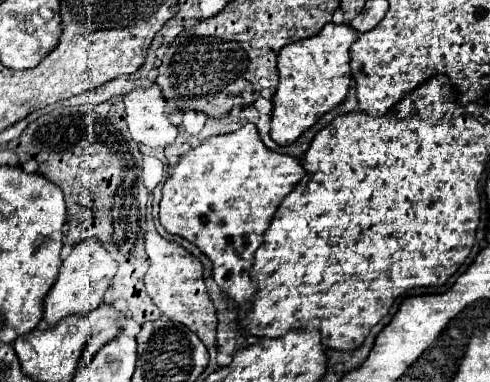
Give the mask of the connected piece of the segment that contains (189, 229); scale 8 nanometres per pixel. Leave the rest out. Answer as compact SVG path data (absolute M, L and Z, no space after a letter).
M245 124L243 128L239 128L239 130L235 130L235 132L227 132L227 134L211 136L211 138L209 138L209 140L205 140L201 146L197 146L197 148L193 148L193 150L185 152L185 154L181 156L179 164L171 170L171 176L167 178L167 182L165 182L165 186L163 186L163 200L161 200L161 206L159 206L159 220L161 220L161 226L163 226L167 232L177 234L177 236L181 236L181 238L189 240L191 244L195 244L197 248L201 248L201 252L203 252L203 254L205 254L205 256L213 262L213 278L215 278L215 282L221 286L221 290L223 290L223 292L227 292L227 294L229 294L229 296L237 302L239 312L241 312L241 306L243 306L243 304L247 304L247 300L255 294L253 284L251 284L251 276L249 276L253 254L255 254L257 246L261 244L261 238L263 238L263 234L265 234L265 230L267 230L267 226L269 226L271 218L275 216L275 212L277 212L279 204L281 204L281 202L283 202L283 198L285 198L285 196L293 190L293 186L297 186L297 184L299 184L299 180L301 180L303 176L305 176L305 170L303 170L303 166L301 166L301 162L299 162L297 158L287 156L287 154L279 154L279 152L271 152L271 150L269 150L269 148L265 148L265 144L261 142L257 128L255 128L253 124Z

